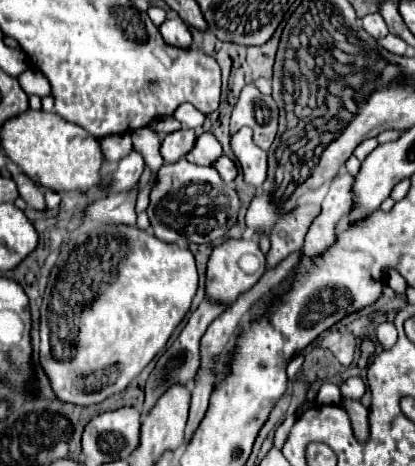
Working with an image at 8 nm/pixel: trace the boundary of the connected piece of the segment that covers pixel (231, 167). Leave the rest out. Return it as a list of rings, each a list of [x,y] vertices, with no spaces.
[[[221,157],[221,159],[215,163],[215,169],[219,171],[219,175],[223,177],[225,183],[233,183],[235,177],[237,177],[237,165],[235,165],[229,157]]]

